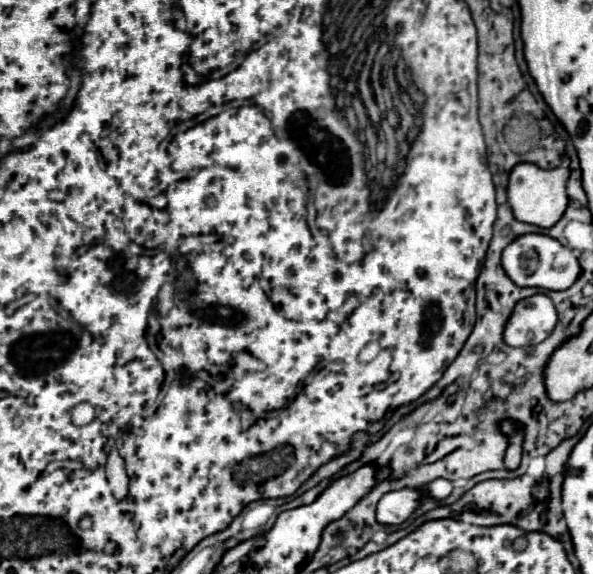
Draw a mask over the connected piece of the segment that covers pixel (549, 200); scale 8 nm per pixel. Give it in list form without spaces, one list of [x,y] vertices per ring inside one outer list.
[[[530,162],[516,164],[508,176],[508,188],[506,188],[508,204],[514,212],[514,218],[520,222],[536,224],[540,228],[554,226],[568,206],[568,196],[566,196],[568,176],[570,176],[568,162],[562,162],[562,166],[558,166],[554,170],[542,170]]]

